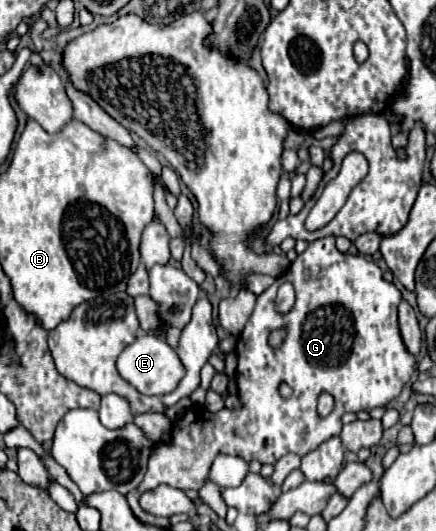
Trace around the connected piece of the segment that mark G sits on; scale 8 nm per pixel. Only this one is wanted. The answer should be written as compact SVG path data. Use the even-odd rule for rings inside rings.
M328 236L324 240L316 240L308 244L308 248L298 254L298 258L290 264L288 272L284 276L278 276L276 282L258 296L256 308L246 322L246 328L242 330L238 344L236 344L236 356L238 356L238 368L236 368L236 384L238 384L238 398L242 402L242 410L220 410L216 414L204 412L204 408L194 406L190 412L186 412L174 426L172 440L160 442L152 450L152 460L148 460L148 472L138 488L138 492L156 488L158 484L170 484L174 488L186 490L194 488L198 490L206 478L210 464L218 452L242 456L246 462L258 460L260 464L276 464L278 458L284 454L298 454L304 456L318 448L324 440L338 436L342 422L340 416L344 412L370 412L376 406L388 406L394 398L400 396L404 384L412 380L416 358L408 352L398 326L398 304L402 300L400 290L386 282L382 276L382 270L376 262L366 260L364 256L356 254L342 254L334 246L334 236ZM282 282L290 282L296 288L296 304L290 314L282 316L274 310L274 298L276 290ZM284 328L286 338L278 348L272 348L268 342L268 336L276 330ZM280 384L288 384L292 388L292 396L284 398L280 396L278 388ZM322 392L328 392L334 396L334 410L328 416L318 416L316 402Z

